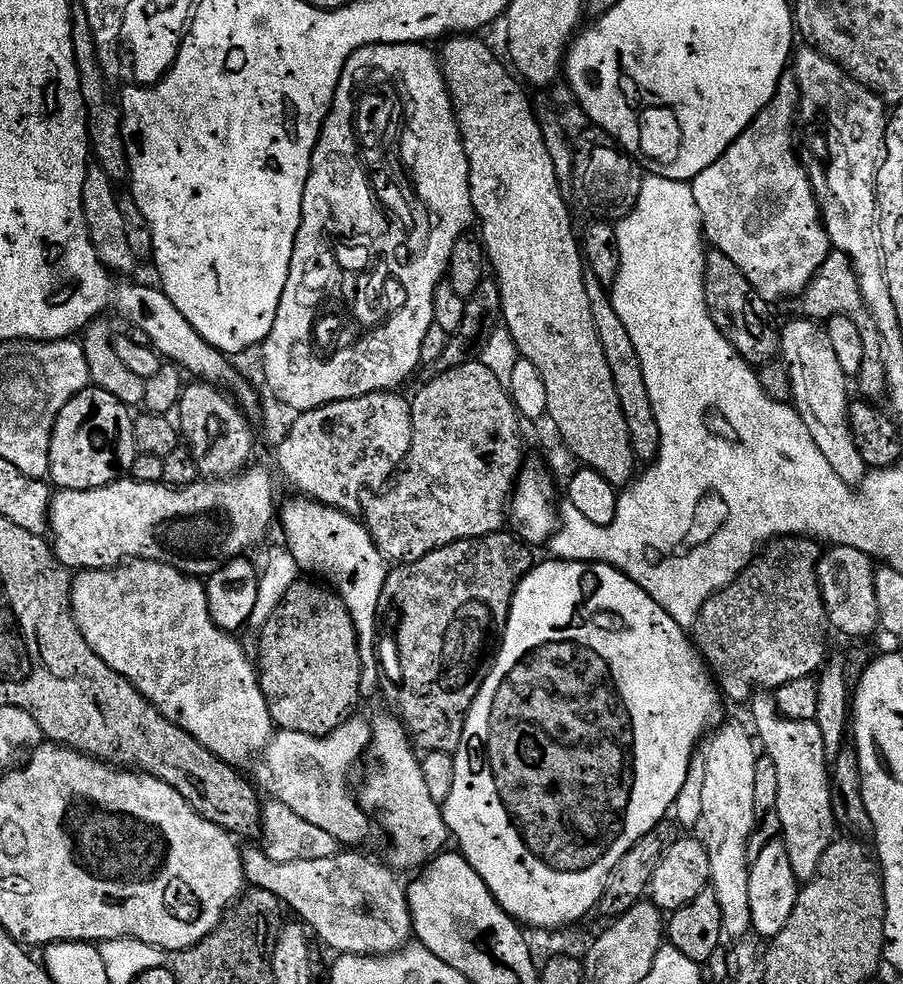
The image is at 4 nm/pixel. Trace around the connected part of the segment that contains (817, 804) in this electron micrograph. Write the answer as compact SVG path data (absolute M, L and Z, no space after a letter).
M768 694L757 695L751 701L751 708L763 755L772 759L778 773L776 809L786 854L790 854L790 866L794 866L797 881L807 882L816 876L822 854L826 854L838 836L838 825L832 809L830 758L822 742L822 730L818 730L815 720L788 720L781 716L776 709L775 699Z

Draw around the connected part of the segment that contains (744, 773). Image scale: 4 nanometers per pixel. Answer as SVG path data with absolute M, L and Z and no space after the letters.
M725 723L707 741L709 744L706 749L706 782L702 789L702 814L704 815L702 828L708 831L706 847L712 875L710 888L716 893L718 906L722 906L724 935L728 938L749 935L752 932L748 840L752 836L752 831L756 829L754 766L758 755L758 744L753 733L749 732L740 724Z

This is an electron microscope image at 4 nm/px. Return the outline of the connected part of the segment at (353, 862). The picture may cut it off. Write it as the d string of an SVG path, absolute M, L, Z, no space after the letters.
M256 846L256 848L245 847L240 853L242 858L242 866L244 867L245 881L252 888L261 888L270 894L274 894L279 898L281 905L293 908L297 912L299 919L317 936L322 943L328 948L333 948L333 953L343 954L345 956L389 956L391 952L398 952L401 948L405 947L413 939L414 933L412 931L412 915L408 909L408 893L405 885L400 885L400 880L395 871L391 867L385 866L383 863L375 864L372 860L367 860L364 856L359 856L359 851L344 850L330 858L316 858L314 860L299 860L298 862L274 862L265 854L263 847Z

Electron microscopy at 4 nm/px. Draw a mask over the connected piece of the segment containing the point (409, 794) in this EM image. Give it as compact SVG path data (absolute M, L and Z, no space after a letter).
M395 715L392 716L380 716L377 720L371 721L370 752L376 755L377 764L376 769L365 778L364 785L361 788L359 785L358 799L360 807L365 812L374 814L374 816L376 812L375 819L378 824L378 819L380 819L385 834L392 839L392 853L389 854L387 863L396 870L401 870L400 868L420 870L445 851L447 844L444 843L450 840L450 833L444 821L441 801L430 798L430 790L426 787L426 778L422 778L421 757L408 735L408 730Z

